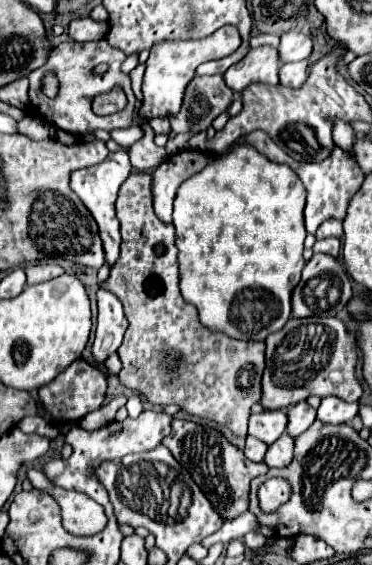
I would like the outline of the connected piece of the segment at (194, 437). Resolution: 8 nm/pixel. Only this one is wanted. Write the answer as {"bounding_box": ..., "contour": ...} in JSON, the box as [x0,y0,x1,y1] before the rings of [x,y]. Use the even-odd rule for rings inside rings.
{"bounding_box":[163,420,269,520],"contour":[[[173,420],[173,430],[163,440],[163,446],[167,446],[171,450],[171,454],[175,456],[175,460],[181,462],[181,466],[191,472],[195,484],[201,488],[201,492],[205,492],[205,496],[209,498],[213,508],[217,508],[217,512],[221,512],[223,520],[237,518],[239,514],[247,512],[251,480],[255,476],[267,474],[267,470],[269,470],[265,462],[253,464],[253,462],[245,460],[243,450],[239,450],[237,446],[227,442],[225,436],[217,428],[201,426],[191,420]],[[181,436],[183,436],[183,450],[181,450]]]}

